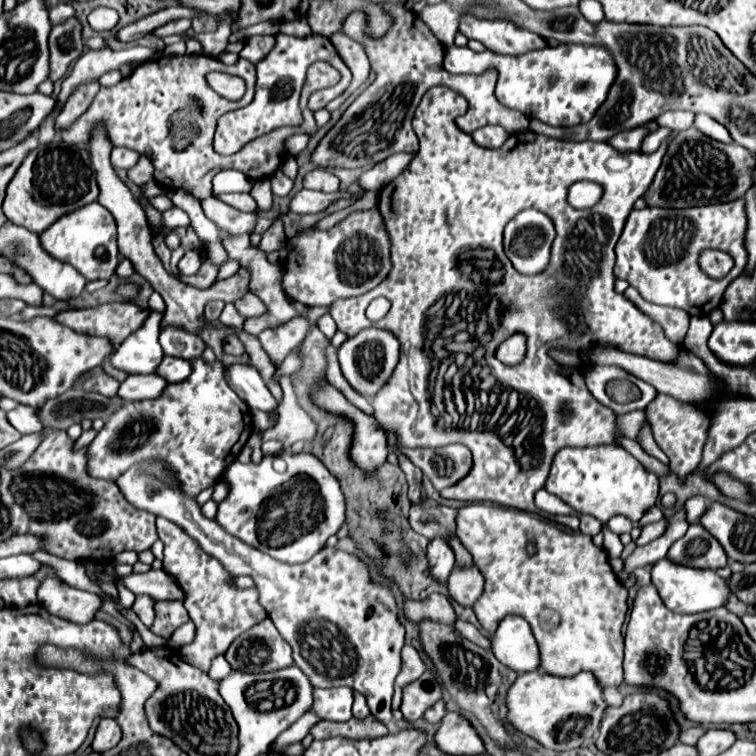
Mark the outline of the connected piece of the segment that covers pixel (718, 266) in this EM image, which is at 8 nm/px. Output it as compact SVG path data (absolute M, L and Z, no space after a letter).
M705 250L701 254L701 268L707 275L715 279L721 279L733 267L733 259L725 252L719 250Z

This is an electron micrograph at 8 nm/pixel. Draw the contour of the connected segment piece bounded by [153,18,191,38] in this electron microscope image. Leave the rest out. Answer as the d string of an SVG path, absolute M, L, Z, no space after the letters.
M181 18L181 20L173 20L173 22L167 22L165 26L159 26L153 34L159 36L159 38L165 38L165 36L171 36L171 34L183 34L191 28L191 20L187 18Z

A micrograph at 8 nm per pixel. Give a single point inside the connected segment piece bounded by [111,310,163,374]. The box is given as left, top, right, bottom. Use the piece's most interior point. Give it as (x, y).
(141, 353)

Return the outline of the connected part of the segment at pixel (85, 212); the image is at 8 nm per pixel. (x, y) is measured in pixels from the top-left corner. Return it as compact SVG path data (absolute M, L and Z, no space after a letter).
M99 202L79 208L77 212L69 212L69 216L63 216L61 220L57 220L57 224L49 226L41 234L41 244L45 244L45 250L51 256L57 256L57 260L71 264L79 274L85 276L87 282L93 282L99 278L111 278L119 264L115 220L111 212L105 210Z

